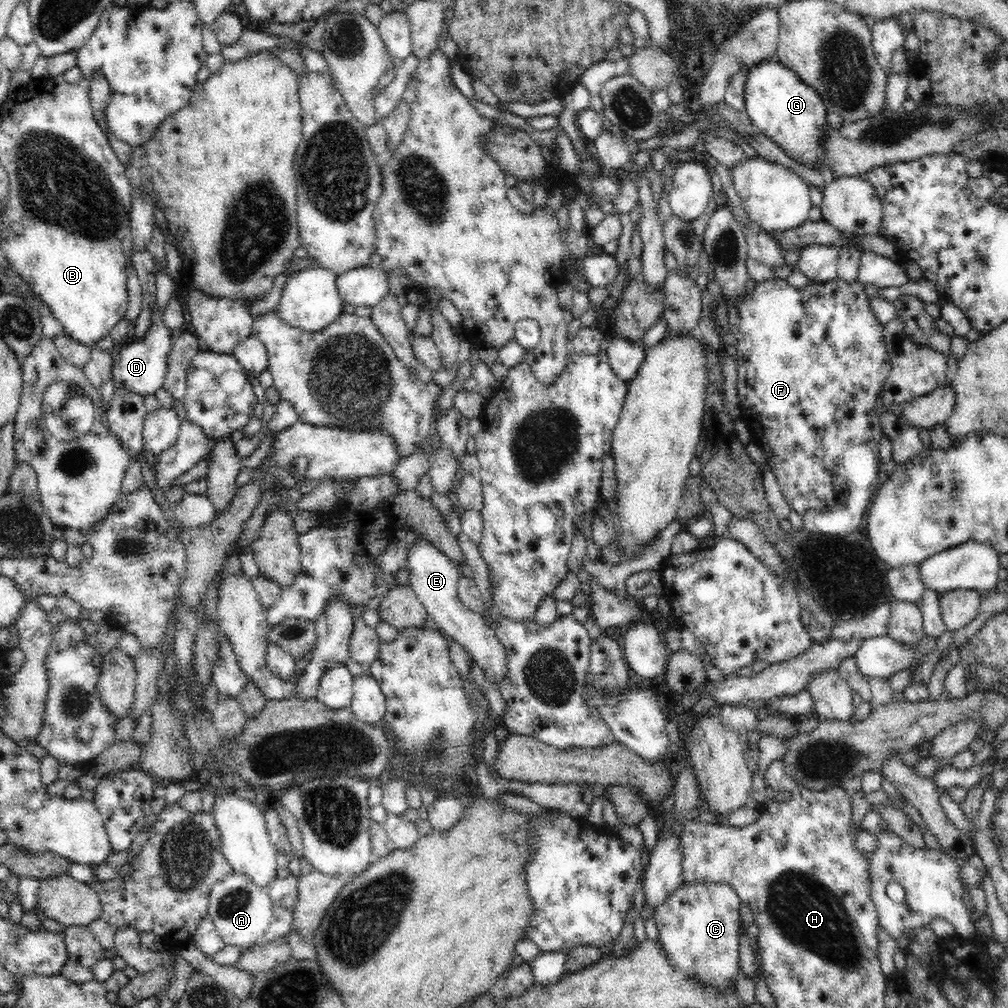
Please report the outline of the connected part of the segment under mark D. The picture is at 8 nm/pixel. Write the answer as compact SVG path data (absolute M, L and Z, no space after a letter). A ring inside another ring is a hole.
M157 270L156 274L156 308L152 313L151 325L141 342L128 342L115 350L114 366L111 380L114 388L128 391L131 394L140 394L143 398L154 395L156 390L162 388L164 376L168 368L168 354L172 350L172 342L175 333L166 327L162 312L166 310L169 298L176 290L176 286L182 286L174 275L167 270Z

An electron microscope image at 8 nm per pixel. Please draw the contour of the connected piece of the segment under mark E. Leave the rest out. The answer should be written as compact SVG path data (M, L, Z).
M423 539L410 548L406 562L408 562L405 567L409 574L408 584L422 601L427 614L438 623L440 630L448 633L464 652L475 660L484 671L486 679L498 686L508 674L506 651L495 637L494 629L485 625L481 613L474 612L461 603L457 591L459 579L462 577L459 567L452 564L452 561L436 546Z

